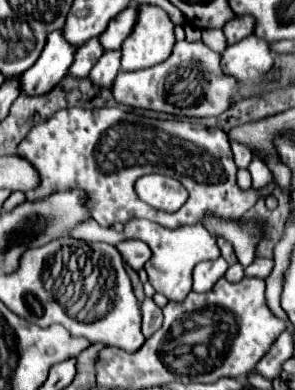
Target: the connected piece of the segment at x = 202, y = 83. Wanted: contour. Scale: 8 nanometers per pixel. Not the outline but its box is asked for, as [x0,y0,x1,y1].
[111,41,235,117]

